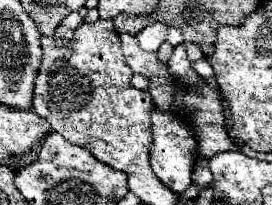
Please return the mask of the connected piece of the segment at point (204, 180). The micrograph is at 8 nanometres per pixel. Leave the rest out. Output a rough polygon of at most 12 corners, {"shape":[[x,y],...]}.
{"shape":[[199,159],[193,181],[207,187],[213,181],[207,159]]}

